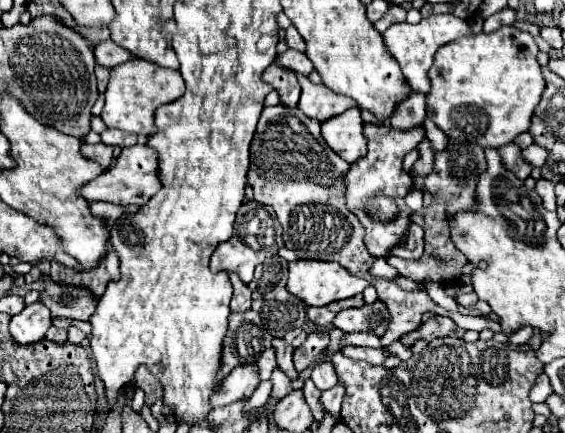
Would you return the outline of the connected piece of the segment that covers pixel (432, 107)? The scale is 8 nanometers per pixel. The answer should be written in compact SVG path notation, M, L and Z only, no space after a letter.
M504 26L490 34L474 34L462 40L450 42L442 46L434 64L428 72L432 90L426 96L426 116L450 138L454 140L470 140L480 144L482 148L500 148L504 144L514 142L514 138L522 132L528 132L534 108L538 106L542 92L546 90L546 80L540 72L540 64L536 60L538 46L528 32L520 32L514 26Z

